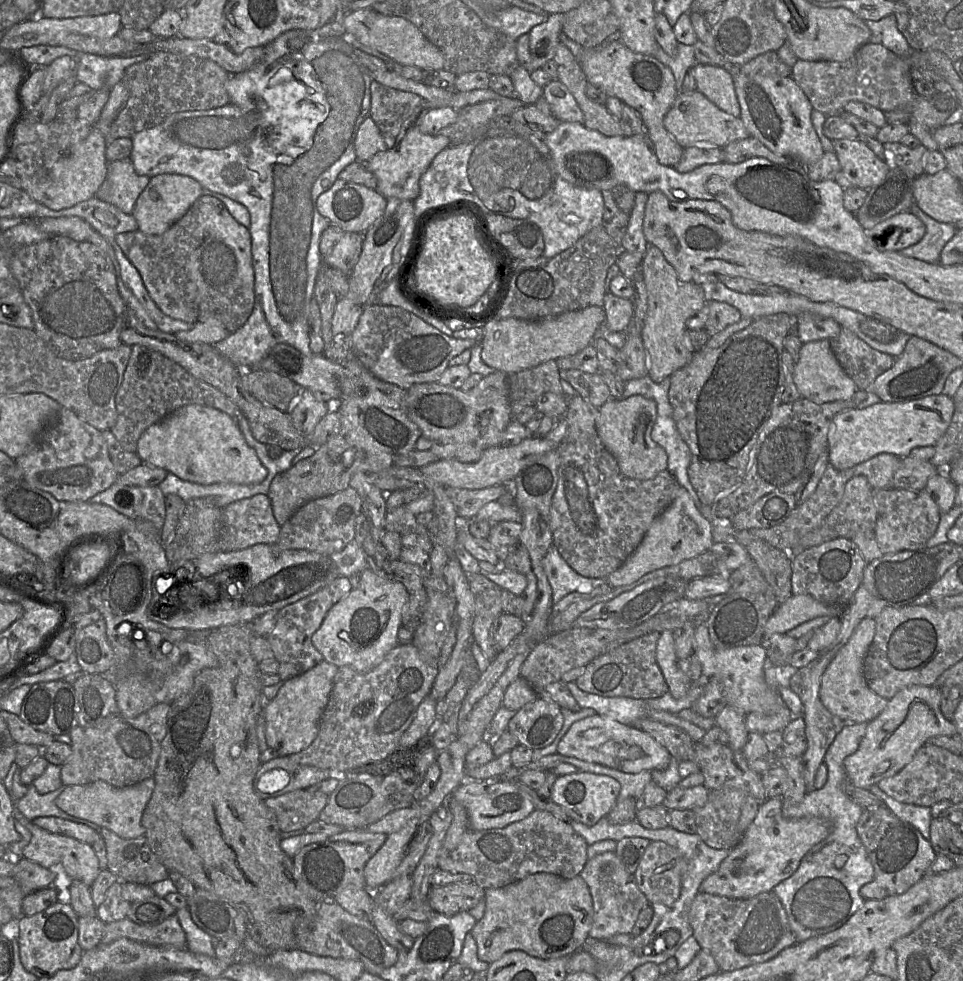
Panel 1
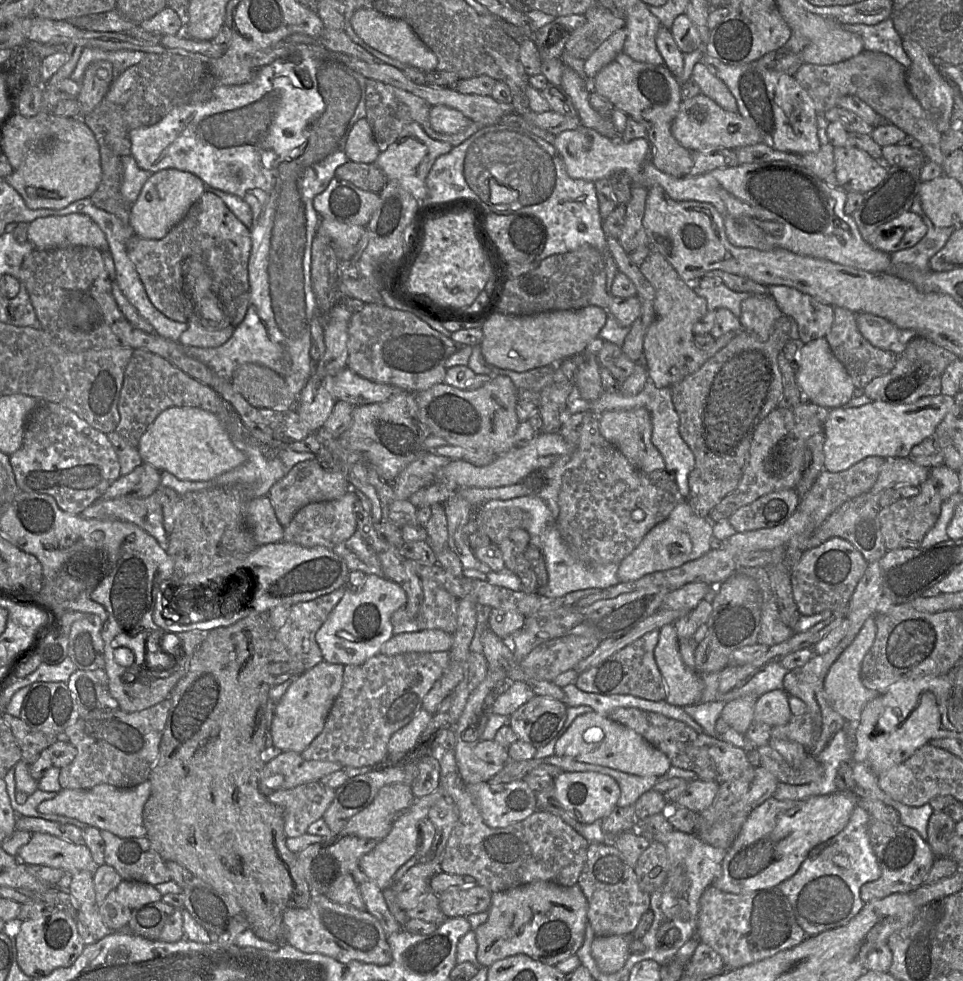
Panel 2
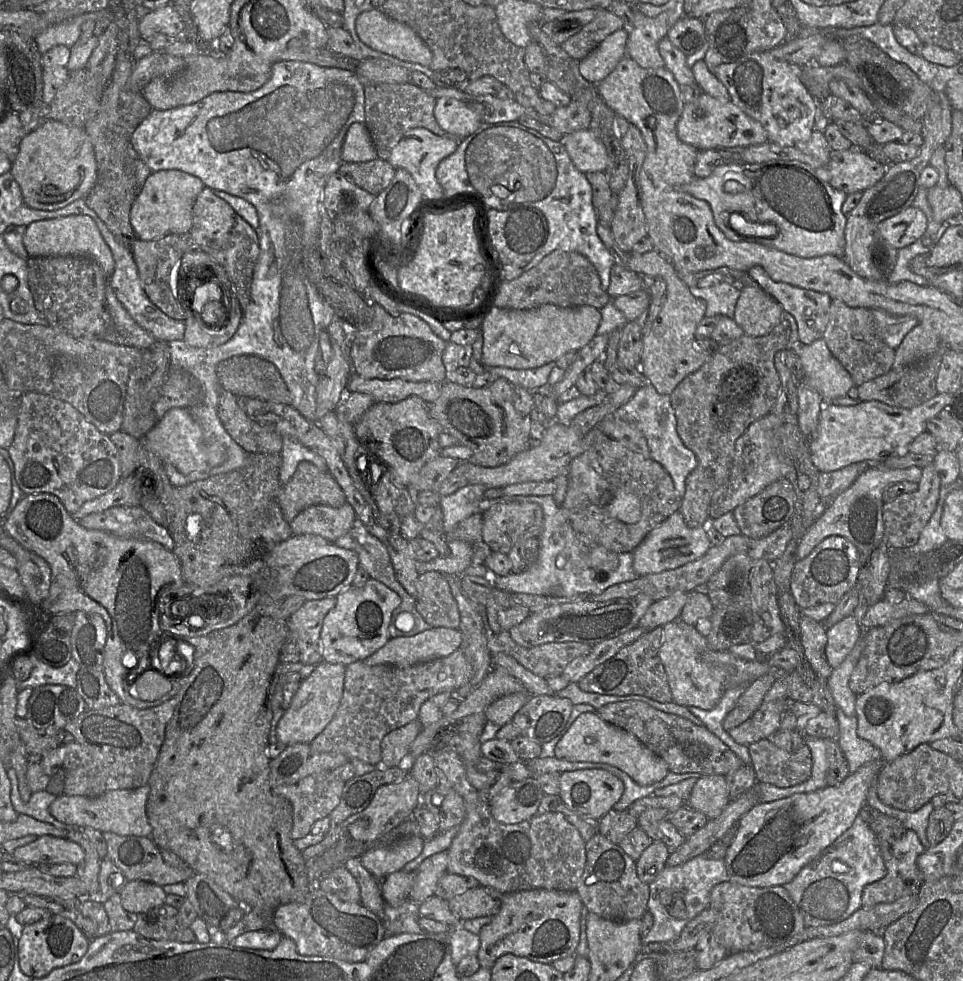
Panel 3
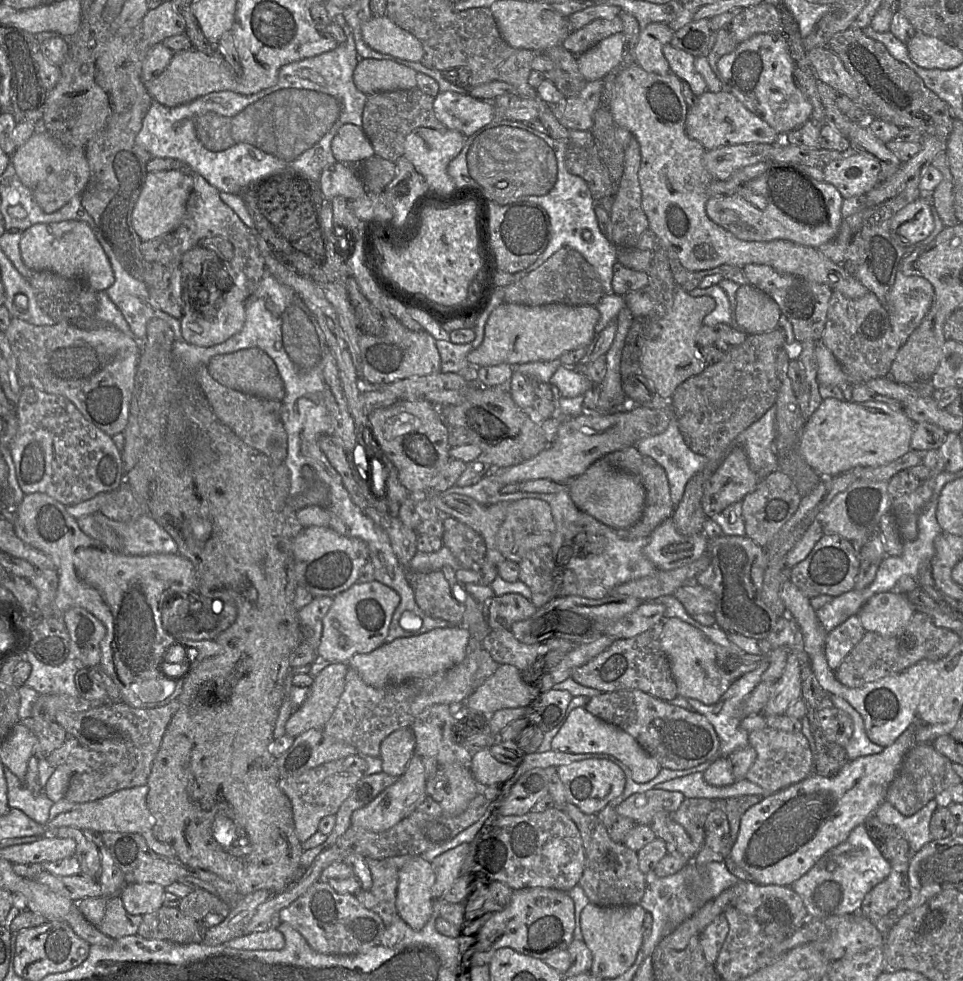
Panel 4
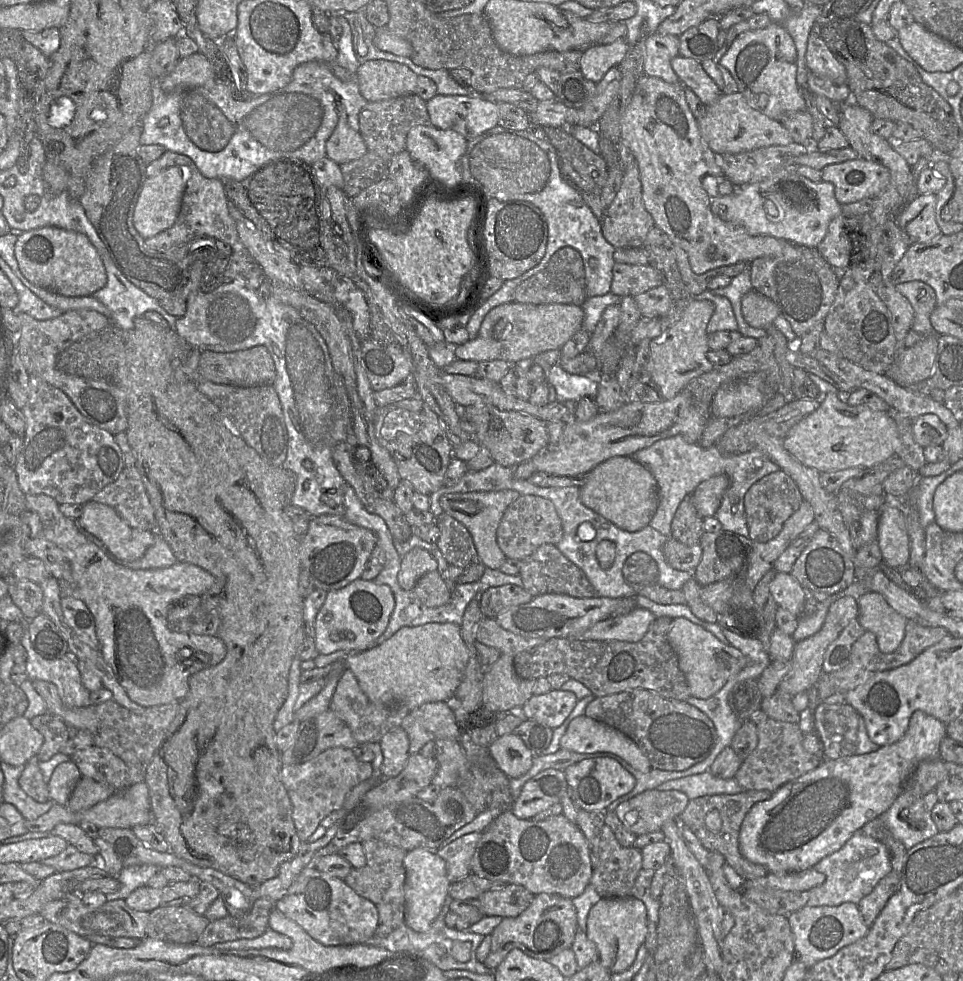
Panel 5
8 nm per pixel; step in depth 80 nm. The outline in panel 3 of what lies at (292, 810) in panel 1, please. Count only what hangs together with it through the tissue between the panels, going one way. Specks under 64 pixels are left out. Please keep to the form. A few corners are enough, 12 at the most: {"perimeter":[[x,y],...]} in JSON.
{"perimeter":[[331,771],[280,785],[293,807],[293,840],[340,802],[345,782]]}

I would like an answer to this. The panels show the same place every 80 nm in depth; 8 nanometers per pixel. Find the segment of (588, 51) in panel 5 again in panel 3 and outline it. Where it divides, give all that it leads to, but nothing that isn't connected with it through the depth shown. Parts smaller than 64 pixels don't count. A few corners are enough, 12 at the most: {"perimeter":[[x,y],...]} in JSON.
{"perimeter":[[627,31],[607,36],[579,61],[597,85],[625,57]]}

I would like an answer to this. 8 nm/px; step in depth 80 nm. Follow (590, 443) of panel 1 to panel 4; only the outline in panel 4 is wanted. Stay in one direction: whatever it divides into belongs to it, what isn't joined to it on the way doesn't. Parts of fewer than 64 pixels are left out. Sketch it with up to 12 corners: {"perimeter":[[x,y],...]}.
{"perimeter":[[635,446],[603,459],[635,476],[646,493],[641,518],[615,529],[628,540],[649,537],[675,506],[665,470]]}

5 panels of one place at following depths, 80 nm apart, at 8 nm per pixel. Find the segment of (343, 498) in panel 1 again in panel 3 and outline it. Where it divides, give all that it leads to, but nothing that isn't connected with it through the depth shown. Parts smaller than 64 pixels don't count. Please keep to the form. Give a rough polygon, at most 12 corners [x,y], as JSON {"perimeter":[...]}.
{"perimeter":[[348,502],[317,504],[290,522],[293,535],[313,534],[335,542],[355,518]]}

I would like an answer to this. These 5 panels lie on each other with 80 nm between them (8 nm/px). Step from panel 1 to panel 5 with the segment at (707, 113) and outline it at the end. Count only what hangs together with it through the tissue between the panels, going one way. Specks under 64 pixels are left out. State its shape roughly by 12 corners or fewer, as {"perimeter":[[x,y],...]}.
{"perimeter":[[741,93],[722,94],[697,120],[714,154],[793,143]]}

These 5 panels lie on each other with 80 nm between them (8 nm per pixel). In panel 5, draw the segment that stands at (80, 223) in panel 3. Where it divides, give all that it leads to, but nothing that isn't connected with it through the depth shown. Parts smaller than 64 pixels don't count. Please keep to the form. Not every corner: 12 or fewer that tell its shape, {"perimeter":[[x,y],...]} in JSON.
{"perimeter":[[58,227],[14,246],[33,285],[90,296],[107,275],[88,237]]}

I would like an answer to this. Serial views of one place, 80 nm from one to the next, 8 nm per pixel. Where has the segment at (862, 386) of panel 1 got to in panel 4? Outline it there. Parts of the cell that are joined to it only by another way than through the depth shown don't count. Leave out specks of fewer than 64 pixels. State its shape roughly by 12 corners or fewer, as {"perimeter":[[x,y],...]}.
{"perimeter":[[833,291],[821,341],[843,370],[889,377],[901,347],[872,292]]}

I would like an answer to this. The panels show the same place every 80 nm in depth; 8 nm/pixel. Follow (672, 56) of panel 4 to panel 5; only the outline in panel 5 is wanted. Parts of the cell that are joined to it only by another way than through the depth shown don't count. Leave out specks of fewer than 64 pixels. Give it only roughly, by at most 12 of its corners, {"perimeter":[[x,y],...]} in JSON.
{"perimeter":[[677,55],[671,66],[680,83],[704,105],[722,91],[698,61]]}

